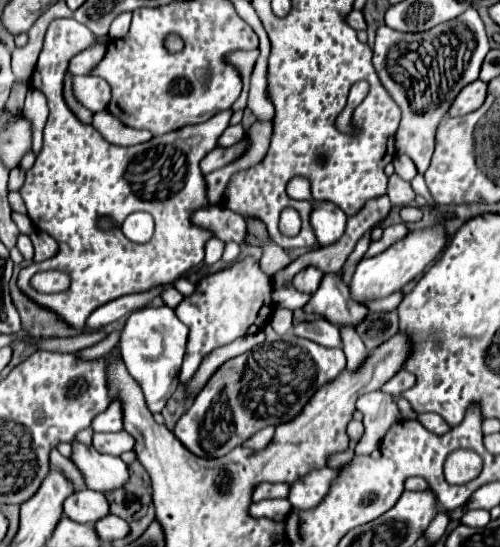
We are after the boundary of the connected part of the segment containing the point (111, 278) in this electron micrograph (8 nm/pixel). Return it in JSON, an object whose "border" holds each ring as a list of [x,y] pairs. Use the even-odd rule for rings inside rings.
{"border":[[[74,18],[54,20],[46,32],[32,86],[46,94],[50,118],[44,126],[42,152],[24,182],[24,194],[28,198],[22,196],[32,224],[58,242],[58,252],[44,262],[32,262],[22,268],[18,286],[32,300],[54,310],[76,328],[82,328],[90,314],[102,304],[124,294],[170,284],[204,260],[204,246],[212,236],[190,220],[196,208],[206,208],[206,204],[210,204],[206,196],[208,186],[198,164],[216,148],[232,116],[232,110],[224,110],[202,124],[182,126],[130,148],[106,142],[92,124],[84,124],[72,114],[62,94],[70,60],[94,44],[106,46],[108,38],[98,40],[98,36]],[[132,212],[150,212],[154,216],[156,228],[150,242],[130,242],[118,228],[110,232],[96,228],[98,216],[110,216],[114,224],[120,226]],[[46,270],[68,274],[70,288],[58,294],[34,290],[30,284],[32,276]]]}

